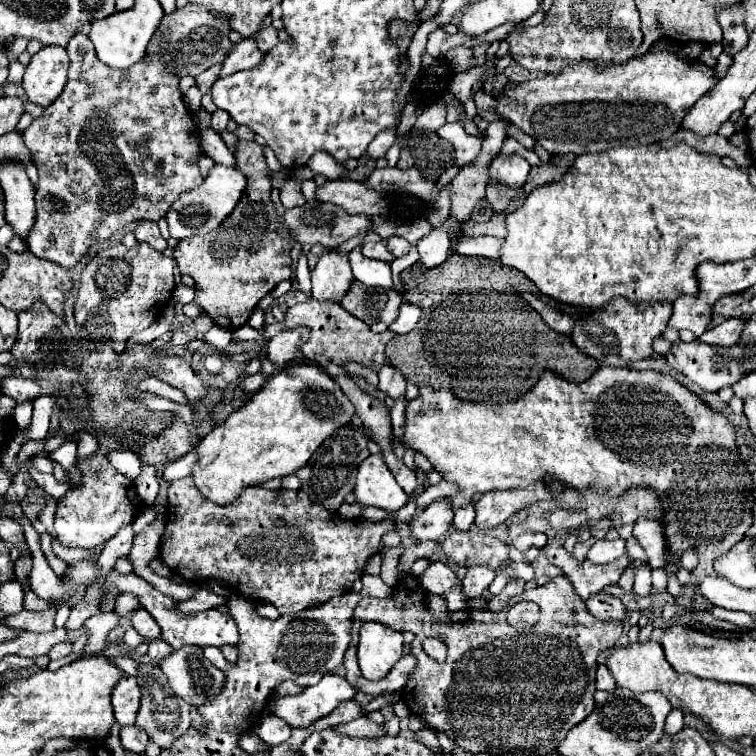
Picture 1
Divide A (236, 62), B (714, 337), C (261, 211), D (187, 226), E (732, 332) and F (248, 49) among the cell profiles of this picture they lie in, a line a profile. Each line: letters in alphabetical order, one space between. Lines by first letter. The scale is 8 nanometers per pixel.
A F
B E
C
D

